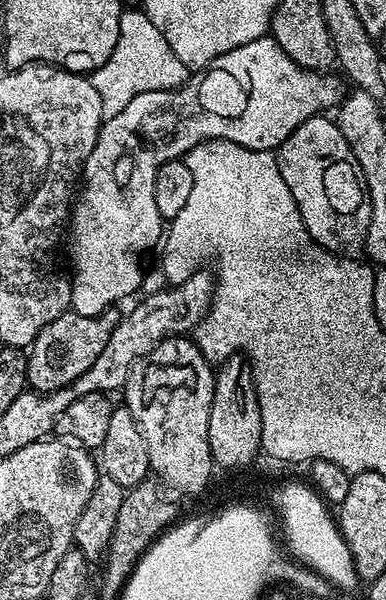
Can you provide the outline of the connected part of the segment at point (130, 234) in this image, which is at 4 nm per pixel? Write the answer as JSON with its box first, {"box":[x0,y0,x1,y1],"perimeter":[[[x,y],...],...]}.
{"box":[71,37,343,315],"perimeter":[[[262,37],[260,39],[256,39],[255,41],[247,41],[247,45],[239,45],[235,49],[231,49],[231,53],[223,53],[219,57],[215,57],[215,61],[211,61],[207,64],[206,67],[200,68],[186,82],[184,85],[172,90],[172,91],[148,91],[147,93],[139,93],[135,95],[131,101],[127,101],[127,105],[123,105],[123,109],[119,109],[119,113],[115,113],[114,115],[108,116],[102,122],[101,131],[97,134],[97,140],[95,141],[95,149],[91,149],[91,153],[85,159],[85,165],[83,168],[83,182],[80,184],[79,187],[79,194],[76,196],[75,202],[72,204],[71,207],[71,235],[73,231],[73,271],[71,267],[71,282],[73,288],[71,289],[71,310],[75,313],[79,313],[80,315],[99,315],[102,311],[110,310],[114,305],[113,303],[117,303],[120,299],[125,299],[128,297],[129,294],[132,293],[133,290],[136,289],[137,286],[141,283],[141,258],[144,257],[145,251],[149,251],[152,249],[153,246],[158,246],[159,240],[162,238],[163,235],[163,220],[161,218],[161,214],[159,213],[159,209],[155,209],[155,173],[159,173],[159,165],[163,165],[167,161],[171,161],[172,159],[179,159],[186,155],[188,155],[189,151],[193,147],[198,147],[200,143],[203,141],[208,141],[211,139],[226,139],[229,143],[234,143],[235,145],[243,145],[247,149],[251,149],[252,151],[271,151],[276,152],[277,148],[280,147],[281,142],[283,142],[287,137],[291,137],[291,133],[295,128],[299,125],[303,125],[303,121],[307,121],[313,115],[320,115],[322,113],[328,112],[328,107],[330,109],[336,108],[338,104],[340,104],[343,98],[343,90],[341,91],[341,83],[339,80],[336,79],[333,75],[325,75],[329,73],[322,73],[320,70],[317,69],[310,69],[308,67],[301,67],[294,59],[291,57],[287,57],[287,53],[283,50],[280,45],[278,45],[274,39],[271,37]]]}

